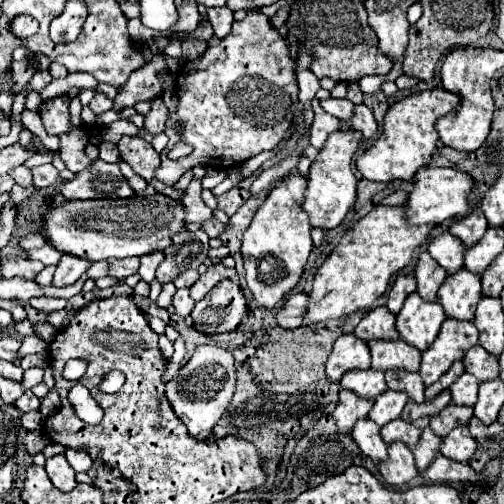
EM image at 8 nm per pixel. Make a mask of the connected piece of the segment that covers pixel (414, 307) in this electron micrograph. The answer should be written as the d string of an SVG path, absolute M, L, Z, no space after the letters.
M412 292L396 316L396 330L404 342L424 352L436 340L444 320L446 316L438 302L424 302Z

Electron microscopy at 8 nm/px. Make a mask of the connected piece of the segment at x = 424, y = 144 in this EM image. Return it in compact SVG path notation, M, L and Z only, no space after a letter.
M444 88L424 90L424 92L398 100L386 112L382 136L376 140L376 144L370 150L366 150L356 160L356 166L362 172L362 176L368 180L374 180L374 182L390 182L390 180L412 182L416 172L430 162L430 158L436 150L436 144L438 144L436 120L440 116L452 112L458 106L458 102L460 102L460 98Z

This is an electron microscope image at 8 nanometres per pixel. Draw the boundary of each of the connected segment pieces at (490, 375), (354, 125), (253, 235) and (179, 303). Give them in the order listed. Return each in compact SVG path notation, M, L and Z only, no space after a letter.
M474 346L472 350L468 350L462 362L466 366L466 372L474 374L480 382L498 378L498 358L490 356L486 350L482 350L482 346Z
M364 104L356 106L356 116L352 118L350 128L352 130L360 130L366 140L372 140L372 138L378 136L378 124L376 124L372 112Z
M290 174L280 182L258 208L252 224L242 238L242 258L246 270L248 288L254 294L258 306L274 310L282 306L286 294L298 284L308 256L314 248L310 238L310 218L302 210L302 200L306 192L306 178L300 174Z
M186 288L184 290L176 290L172 304L174 304L178 316L190 316L190 312L194 310L194 300L190 298L190 292Z

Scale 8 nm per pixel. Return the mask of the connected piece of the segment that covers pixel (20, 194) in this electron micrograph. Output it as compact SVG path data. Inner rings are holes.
M14 184L14 188L10 190L10 200L18 206L18 204L22 204L30 194L34 192L34 188L30 186L30 188L22 188L22 186L18 186L18 184Z

